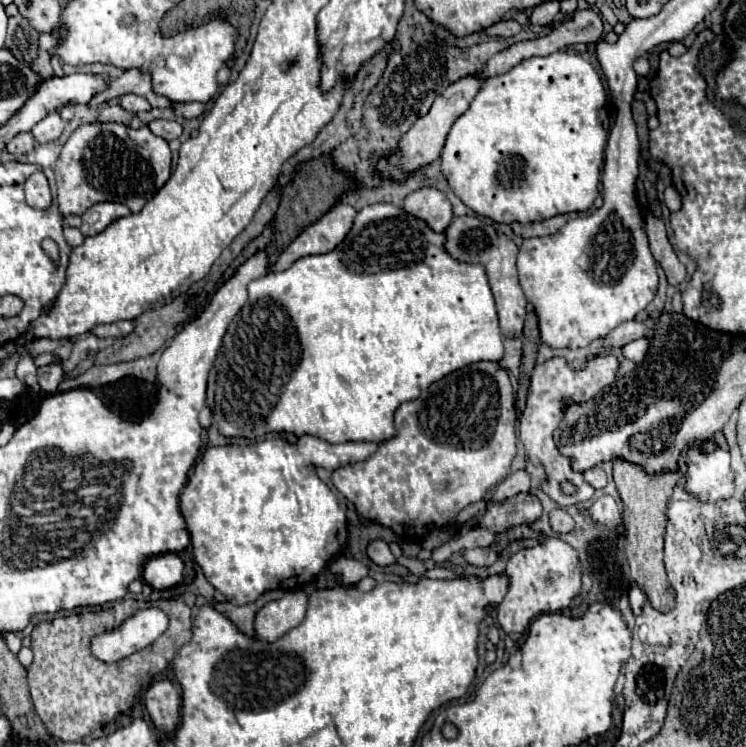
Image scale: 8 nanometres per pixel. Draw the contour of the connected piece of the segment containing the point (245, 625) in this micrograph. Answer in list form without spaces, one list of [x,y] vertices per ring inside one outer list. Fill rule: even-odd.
[[[269,590],[269,592],[265,592],[259,600],[251,602],[251,604],[245,604],[245,606],[235,606],[235,604],[231,604],[231,602],[219,602],[219,604],[215,604],[213,608],[217,608],[217,612],[225,614],[225,616],[237,626],[239,632],[245,632],[247,636],[253,636],[253,634],[255,634],[255,632],[253,632],[253,622],[255,622],[257,610],[263,608],[263,606],[265,606],[267,602],[271,602],[271,600],[279,600],[281,596],[283,596],[281,590]]]

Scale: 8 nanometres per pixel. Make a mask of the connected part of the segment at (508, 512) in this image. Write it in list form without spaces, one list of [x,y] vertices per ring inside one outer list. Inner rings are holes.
[[[521,492],[507,500],[493,502],[487,508],[481,520],[481,526],[493,534],[499,534],[507,528],[521,526],[523,522],[525,524],[535,522],[539,518],[539,512],[541,512],[541,506],[537,504],[537,496],[531,492]]]

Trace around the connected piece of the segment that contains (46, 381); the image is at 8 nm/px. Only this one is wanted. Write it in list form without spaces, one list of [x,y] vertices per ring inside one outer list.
[[[47,364],[47,366],[41,366],[41,368],[39,368],[37,378],[39,378],[41,390],[43,390],[45,394],[53,394],[53,392],[57,390],[61,378],[63,378],[63,370],[61,370],[59,364]]]

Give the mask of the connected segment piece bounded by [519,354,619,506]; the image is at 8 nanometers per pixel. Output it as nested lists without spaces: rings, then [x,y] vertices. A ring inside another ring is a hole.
[[[603,354],[603,356],[593,356],[587,364],[585,370],[577,372],[571,370],[563,358],[553,358],[547,360],[545,364],[537,364],[531,376],[531,388],[527,394],[527,406],[523,410],[521,422],[519,422],[519,438],[525,444],[527,450],[527,458],[533,464],[543,464],[547,470],[547,480],[541,484],[541,488],[559,504],[559,506],[567,506],[567,504],[577,504],[583,500],[589,500],[593,496],[593,488],[583,480],[581,472],[573,472],[571,470],[571,460],[561,456],[555,442],[553,442],[553,430],[557,428],[557,424],[563,420],[563,412],[565,406],[569,404],[585,404],[587,400],[591,400],[601,388],[613,384],[613,380],[617,378],[617,368],[619,362],[613,354]],[[563,482],[571,482],[575,486],[573,494],[565,494],[561,490]]]

